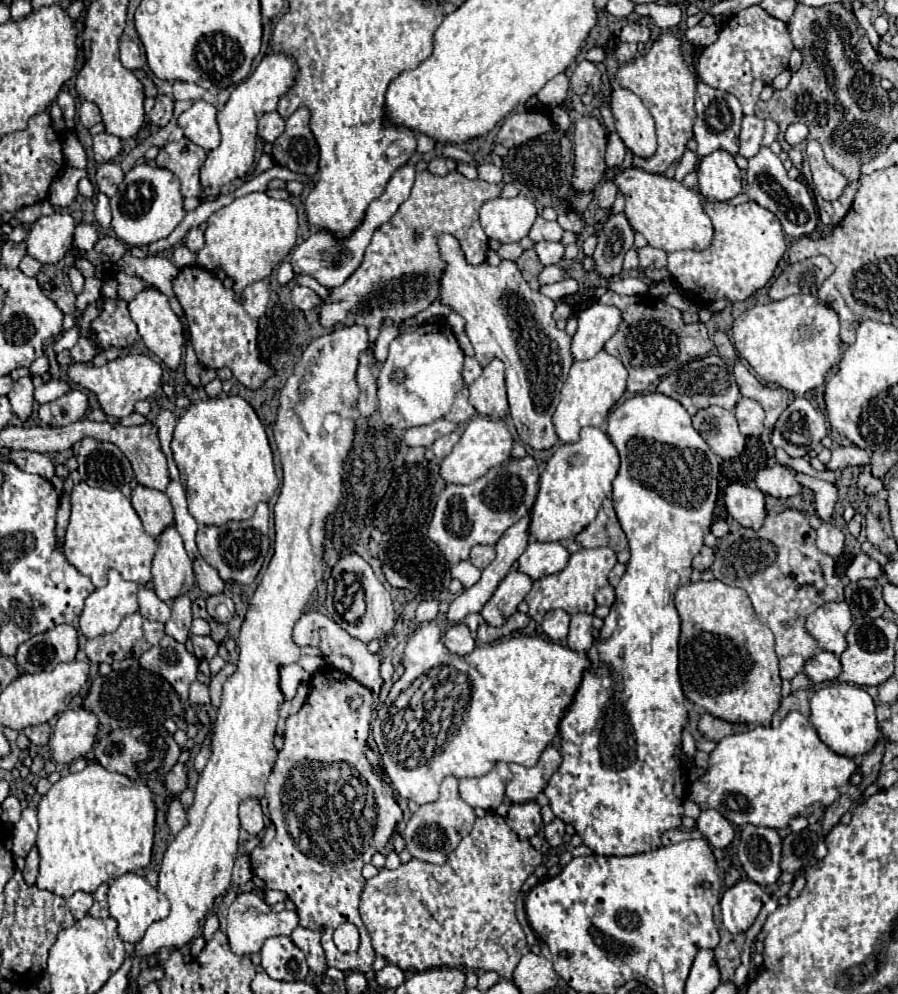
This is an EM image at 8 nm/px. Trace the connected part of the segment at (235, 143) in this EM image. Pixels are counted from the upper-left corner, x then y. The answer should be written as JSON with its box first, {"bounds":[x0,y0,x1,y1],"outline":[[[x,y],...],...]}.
{"bounds":[199,53,297,201],"outline":[[[273,53],[263,57],[263,61],[255,67],[255,71],[247,77],[247,81],[239,83],[225,107],[217,113],[217,123],[221,131],[221,145],[217,149],[207,151],[207,159],[201,167],[201,195],[199,201],[215,201],[225,183],[231,183],[237,177],[245,177],[245,173],[253,167],[255,143],[257,143],[257,121],[263,113],[275,111],[277,101],[287,93],[297,77],[293,57],[285,57],[281,53]]]}

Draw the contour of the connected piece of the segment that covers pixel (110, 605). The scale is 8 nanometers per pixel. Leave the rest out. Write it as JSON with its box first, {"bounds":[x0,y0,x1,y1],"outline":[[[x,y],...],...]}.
{"bounds":[79,571,139,639],"outline":[[[109,571],[109,583],[95,589],[83,607],[79,617],[79,629],[85,637],[93,639],[105,633],[113,633],[125,615],[137,611],[139,585],[125,581],[119,571]]]}

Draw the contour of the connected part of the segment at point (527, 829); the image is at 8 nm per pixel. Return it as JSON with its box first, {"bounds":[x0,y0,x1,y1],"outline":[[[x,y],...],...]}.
{"bounds":[505,801,543,839],"outline":[[[535,801],[523,805],[511,805],[505,823],[519,839],[531,839],[543,827],[539,805]]]}

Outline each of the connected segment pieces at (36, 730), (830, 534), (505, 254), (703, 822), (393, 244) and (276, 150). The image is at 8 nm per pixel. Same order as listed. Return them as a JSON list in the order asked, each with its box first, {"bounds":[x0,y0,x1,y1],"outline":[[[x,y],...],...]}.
[{"bounds":[23,723,51,745],"outline":[[[43,723],[43,725],[35,725],[35,727],[27,727],[23,733],[29,737],[29,741],[33,745],[47,745],[49,735],[51,735],[51,727],[47,723]]]},{"bounds":[817,523,843,559],"outline":[[[821,523],[821,527],[817,529],[817,547],[819,551],[831,555],[833,559],[839,557],[843,553],[843,531],[831,523]]]},{"bounds":[497,243,523,261],"outline":[[[505,243],[505,245],[501,245],[499,247],[499,251],[497,251],[497,255],[501,257],[501,259],[511,259],[511,261],[517,261],[519,257],[521,257],[521,253],[523,253],[523,249],[519,247],[519,243]]]},{"bounds":[695,809,735,849],"outline":[[[715,809],[701,811],[701,815],[697,817],[695,829],[709,841],[709,845],[717,849],[727,847],[735,837],[733,825],[725,817],[721,817],[721,813],[717,813]]]},{"bounds":[319,169,499,341],"outline":[[[457,169],[445,177],[433,177],[429,171],[417,173],[409,199],[399,205],[399,211],[389,223],[377,229],[365,251],[361,267],[353,273],[353,277],[349,277],[349,281],[345,281],[345,285],[331,289],[329,299],[323,301],[319,313],[321,325],[367,325],[369,337],[375,341],[383,319],[391,317],[393,321],[403,321],[429,307],[437,299],[441,269],[445,269],[437,249],[437,235],[455,235],[465,251],[467,261],[471,265],[483,263],[489,245],[477,213],[485,201],[499,195],[499,185],[481,179],[471,181]]]},{"bounds":[271,107,319,175],"outline":[[[299,107],[289,119],[281,137],[273,141],[271,157],[277,165],[295,173],[313,175],[319,169],[319,147],[309,129],[309,109]]]}]

